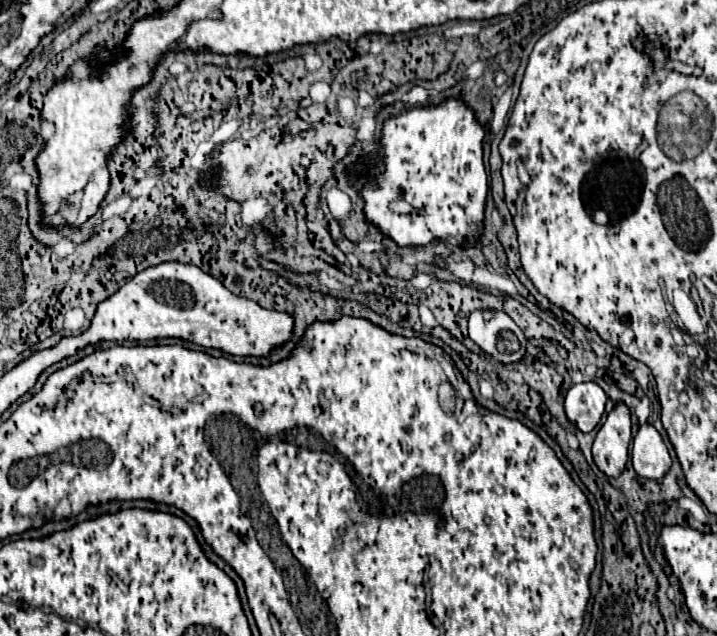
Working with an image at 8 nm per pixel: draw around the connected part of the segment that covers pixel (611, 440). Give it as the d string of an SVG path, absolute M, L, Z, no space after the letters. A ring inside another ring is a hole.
M617 402L607 414L593 440L593 460L607 476L619 476L625 470L631 444L631 412L625 402Z

